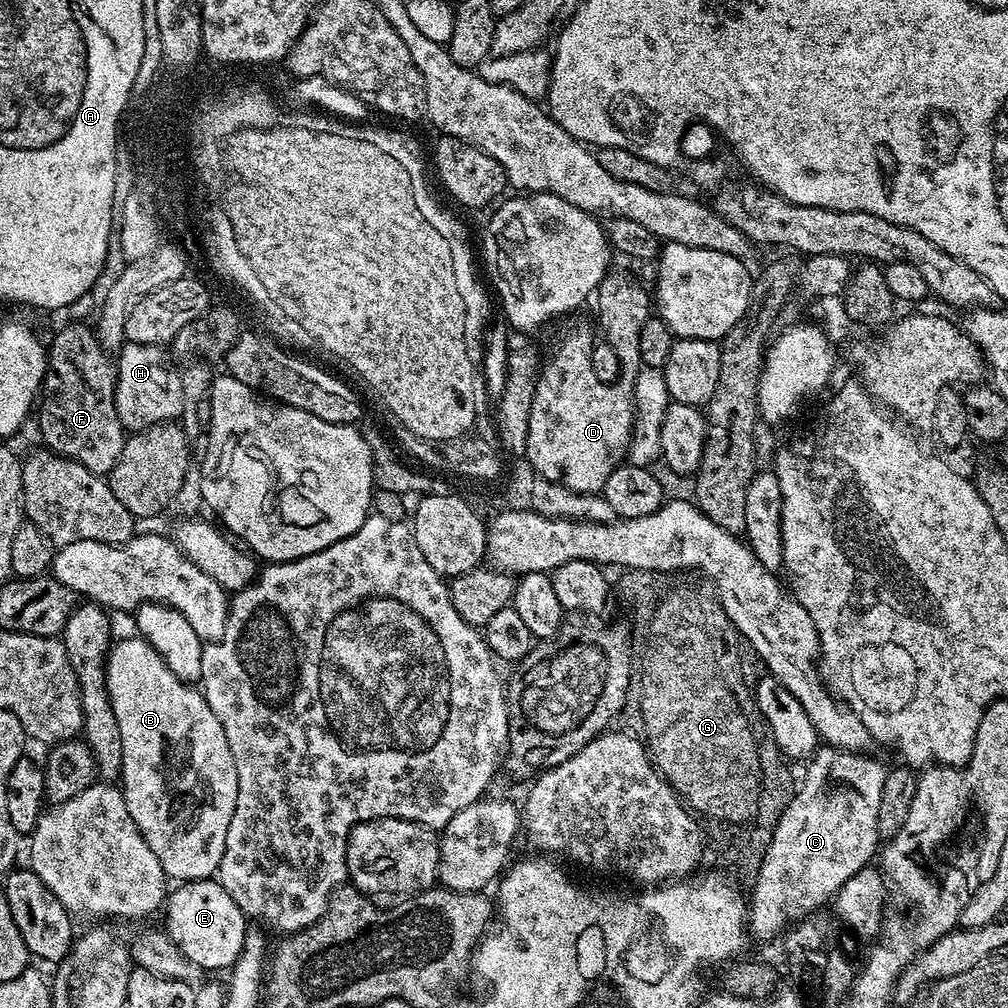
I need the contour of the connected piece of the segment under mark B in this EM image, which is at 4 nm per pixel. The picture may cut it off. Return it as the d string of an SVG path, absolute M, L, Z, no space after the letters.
M143 638L136 640L117 639L111 645L106 657L106 683L108 685L108 697L114 710L114 718L118 722L118 730L122 738L122 791L126 810L130 810L130 818L138 826L142 838L154 850L158 862L162 866L165 877L176 879L176 882L187 882L189 880L206 880L217 875L222 854L226 846L226 830L230 830L230 818L234 814L234 806L238 798L238 774L234 766L234 758L230 754L230 746L226 742L226 734L222 730L222 722L210 710L210 706L204 701L203 691L191 683L177 678L167 666L164 660L155 652Z

